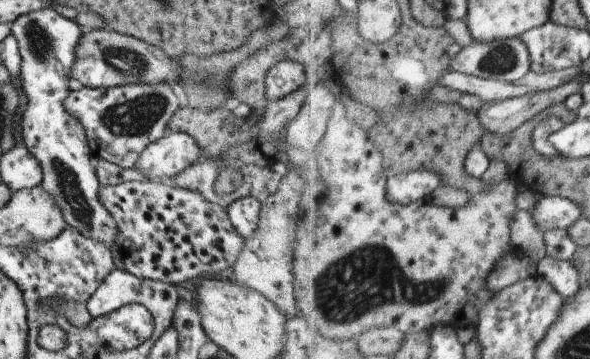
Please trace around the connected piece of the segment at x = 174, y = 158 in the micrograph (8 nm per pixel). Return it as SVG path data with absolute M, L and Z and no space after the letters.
M169 131L143 150L136 167L147 180L171 182L190 165L202 160L202 151L193 136Z

